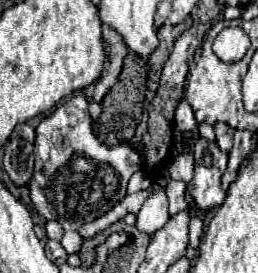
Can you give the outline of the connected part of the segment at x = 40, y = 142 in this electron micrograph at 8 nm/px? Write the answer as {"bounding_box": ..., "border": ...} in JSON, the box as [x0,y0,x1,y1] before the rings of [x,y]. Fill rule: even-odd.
{"bounding_box":[29,93,143,253],"border":[[[75,93],[57,105],[35,129],[39,137],[35,135],[35,171],[29,181],[31,201],[41,217],[61,223],[65,231],[61,245],[67,253],[77,253],[81,249],[81,225],[111,211],[125,197],[131,175],[143,169],[139,151],[129,143],[105,147],[95,139],[87,107],[89,99],[83,93]]]}

